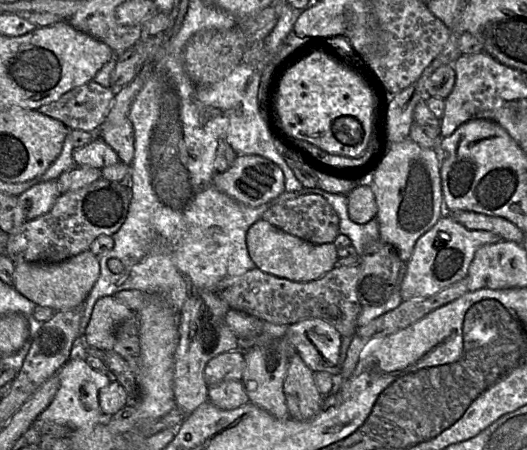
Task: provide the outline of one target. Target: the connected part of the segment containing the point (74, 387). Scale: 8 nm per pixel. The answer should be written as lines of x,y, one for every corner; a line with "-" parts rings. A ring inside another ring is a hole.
84,355
80,358
70,359
65,363
58,371
58,377
60,379
59,388
53,397
50,404
41,412
37,420
33,423
33,426
39,430
40,424
55,424
68,429
67,434
70,430
88,428
97,423
105,423
107,416
103,415
99,405
99,393
112,381
110,381
103,371
92,369
87,365

